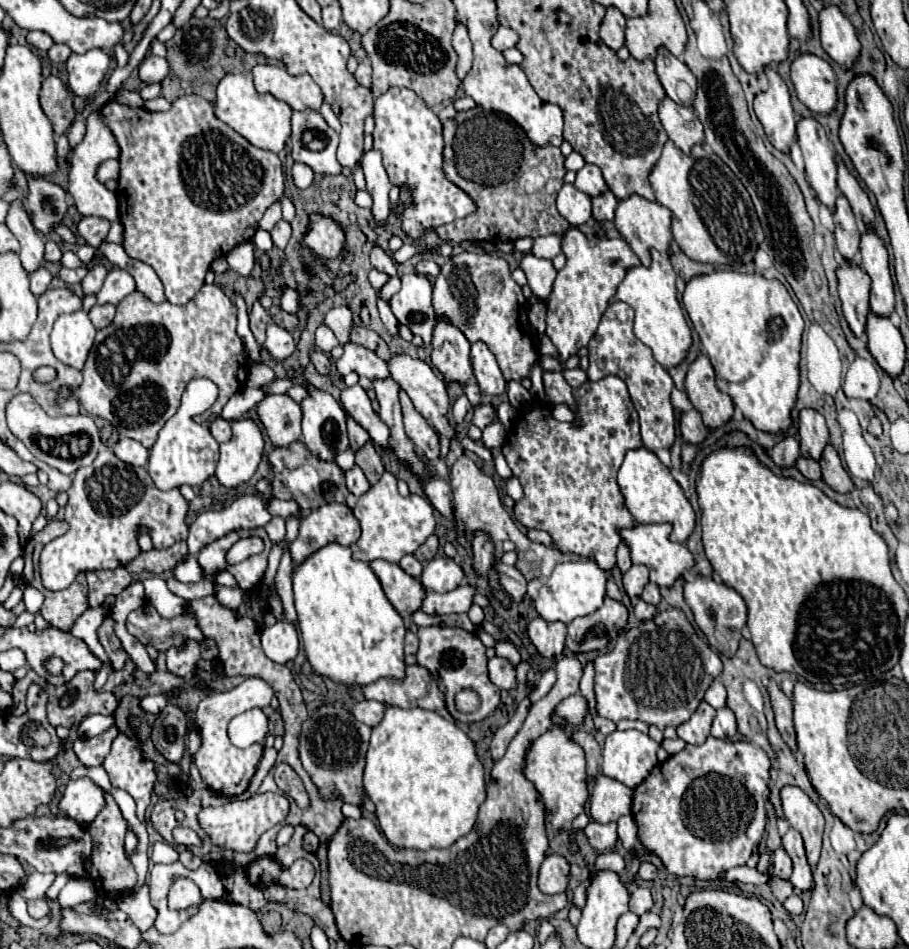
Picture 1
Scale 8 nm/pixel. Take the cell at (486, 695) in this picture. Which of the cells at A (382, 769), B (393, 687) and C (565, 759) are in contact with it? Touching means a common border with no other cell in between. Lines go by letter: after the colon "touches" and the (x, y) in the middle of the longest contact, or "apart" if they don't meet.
A: touches (453, 719)
B: touches (436, 682)
C: apart

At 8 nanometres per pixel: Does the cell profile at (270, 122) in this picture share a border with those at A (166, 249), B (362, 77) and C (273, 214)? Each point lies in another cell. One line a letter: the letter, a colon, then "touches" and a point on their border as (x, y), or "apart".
A: touches (240, 134)
B: apart
C: apart

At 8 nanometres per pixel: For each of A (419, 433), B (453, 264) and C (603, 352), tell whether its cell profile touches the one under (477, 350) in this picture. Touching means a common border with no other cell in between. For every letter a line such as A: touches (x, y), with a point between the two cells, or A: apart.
A: apart
B: touches (494, 356)
C: apart

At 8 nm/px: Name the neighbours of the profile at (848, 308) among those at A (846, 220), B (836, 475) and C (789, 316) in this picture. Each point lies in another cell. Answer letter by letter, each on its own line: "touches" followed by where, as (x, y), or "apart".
A: touches (848, 261)
B: apart
C: apart

